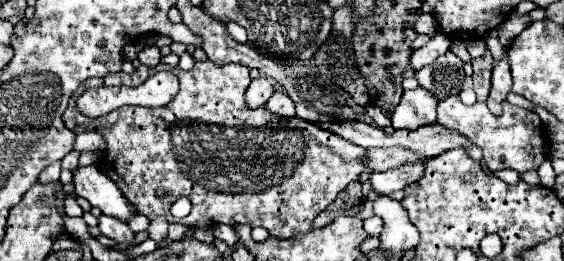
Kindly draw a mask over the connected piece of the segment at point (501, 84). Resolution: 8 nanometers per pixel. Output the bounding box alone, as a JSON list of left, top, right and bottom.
[487,58,511,116]

